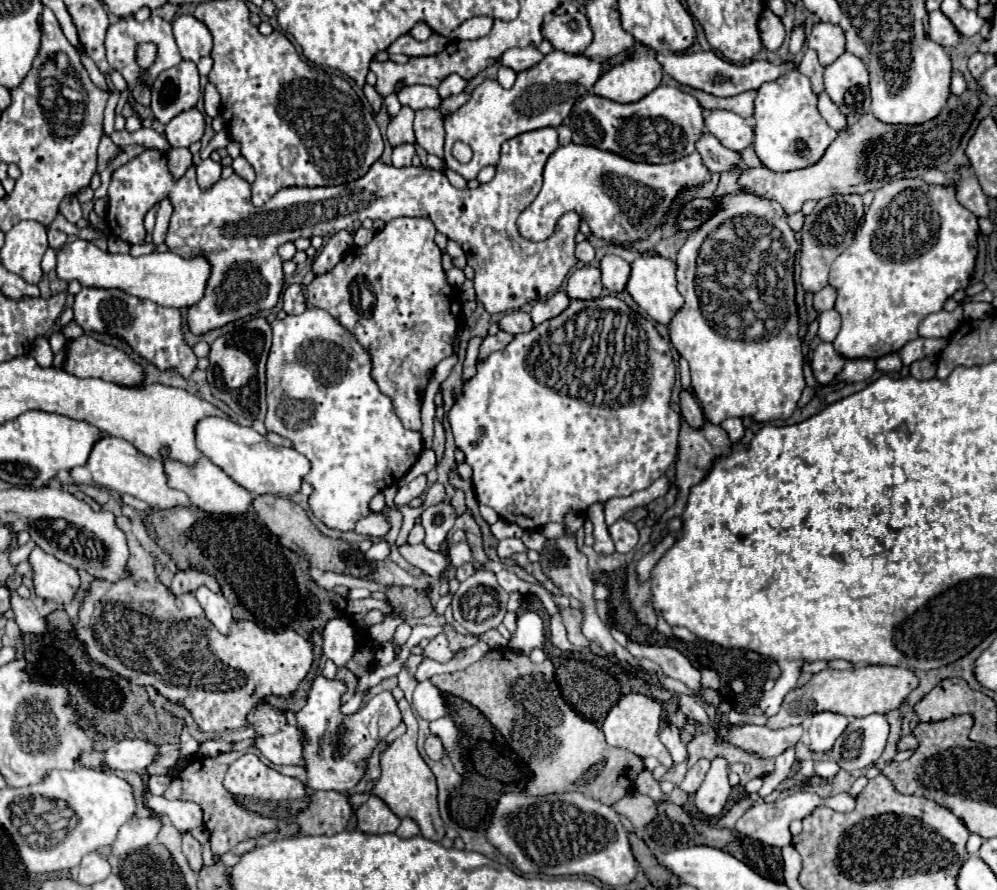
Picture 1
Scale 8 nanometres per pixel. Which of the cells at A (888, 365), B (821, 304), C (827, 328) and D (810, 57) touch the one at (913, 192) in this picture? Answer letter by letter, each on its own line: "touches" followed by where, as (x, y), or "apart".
A: touches (885, 355)
B: touches (835, 293)
C: touches (840, 323)
D: apart

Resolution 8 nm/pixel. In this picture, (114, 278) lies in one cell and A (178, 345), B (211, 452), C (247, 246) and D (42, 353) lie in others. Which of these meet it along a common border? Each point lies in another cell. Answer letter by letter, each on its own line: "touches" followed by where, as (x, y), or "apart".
A: touches (133, 296)
B: apart
C: touches (207, 277)
D: apart

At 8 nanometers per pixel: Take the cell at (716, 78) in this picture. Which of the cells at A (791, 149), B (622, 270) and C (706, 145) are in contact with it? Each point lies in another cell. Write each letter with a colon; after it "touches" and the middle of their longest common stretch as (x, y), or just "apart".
A: touches (776, 78)
B: apart
C: apart

